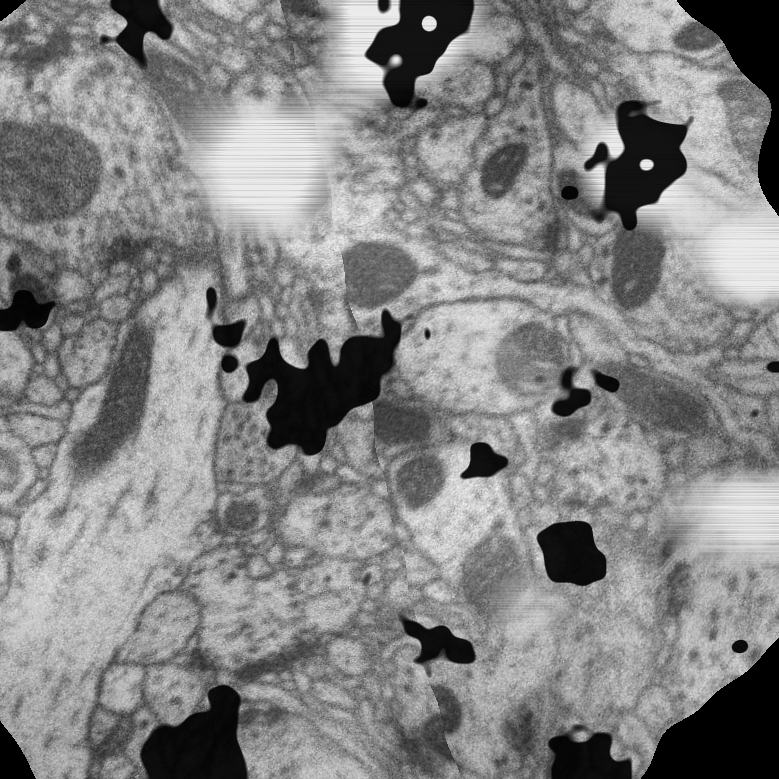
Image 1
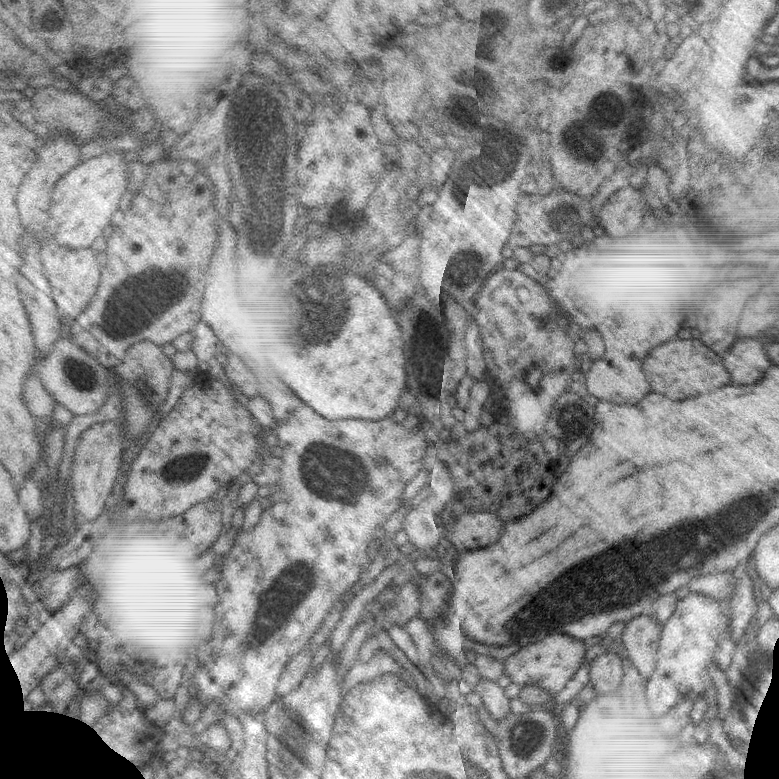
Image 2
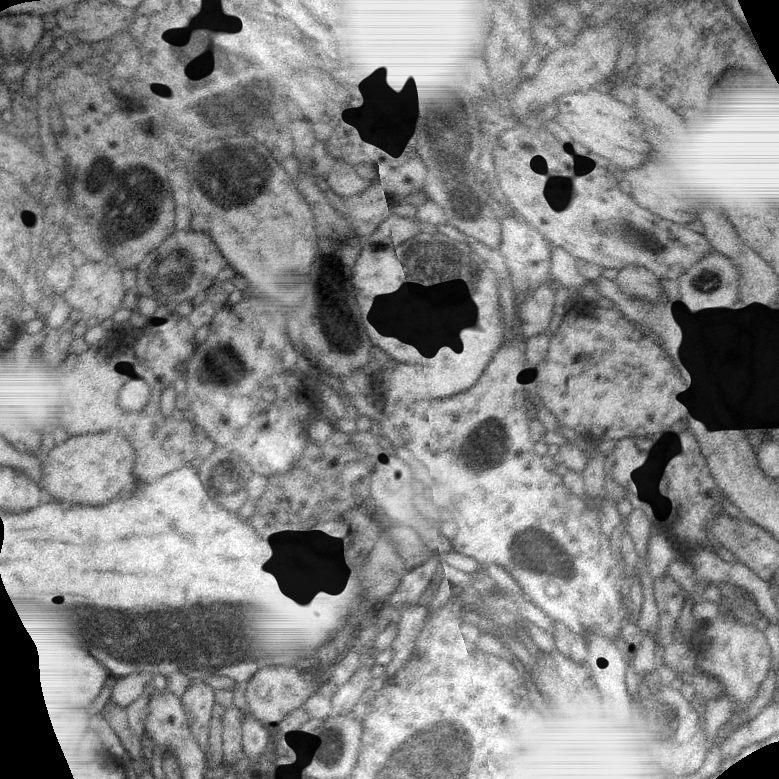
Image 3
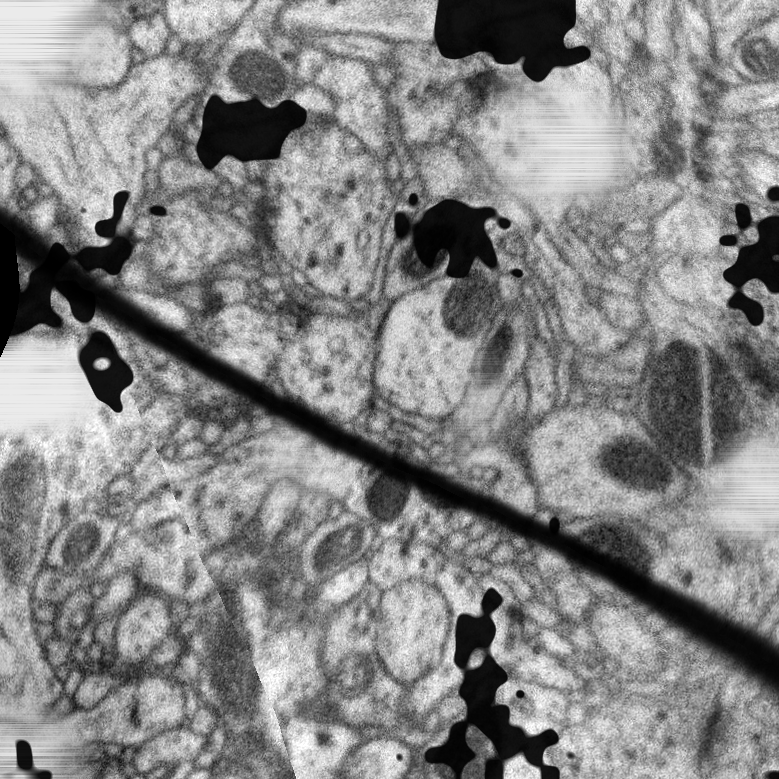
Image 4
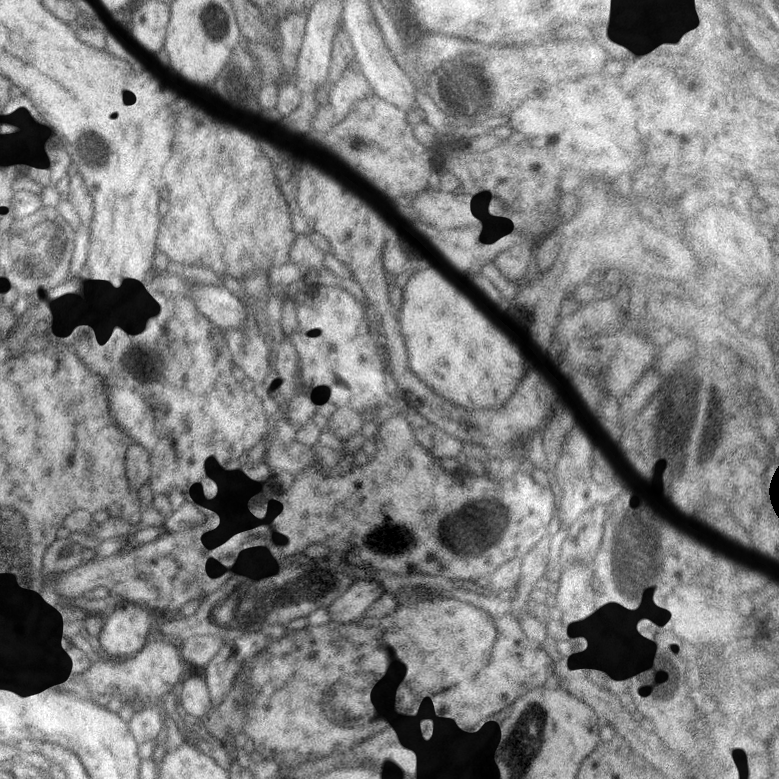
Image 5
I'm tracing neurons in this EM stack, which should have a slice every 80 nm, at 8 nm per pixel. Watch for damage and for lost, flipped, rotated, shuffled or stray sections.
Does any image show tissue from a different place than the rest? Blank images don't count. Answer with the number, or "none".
none

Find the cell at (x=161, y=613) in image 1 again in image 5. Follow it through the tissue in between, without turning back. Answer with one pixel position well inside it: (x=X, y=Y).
(x=445, y=638)

